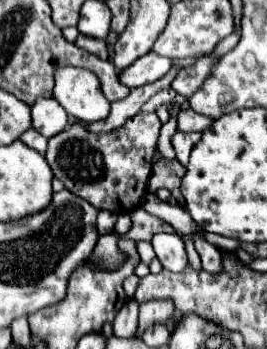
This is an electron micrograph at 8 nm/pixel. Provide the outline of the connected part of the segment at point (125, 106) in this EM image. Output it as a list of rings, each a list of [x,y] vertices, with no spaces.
[[[173,67],[163,79],[159,79],[159,81],[155,81],[155,83],[151,83],[151,85],[145,85],[145,87],[133,89],[133,91],[129,93],[129,97],[111,103],[111,113],[109,113],[107,119],[97,121],[95,125],[85,125],[85,129],[87,129],[87,131],[91,129],[91,133],[103,133],[103,131],[113,131],[113,129],[121,127],[127,119],[135,117],[135,115],[141,111],[141,105],[143,105],[149,97],[153,97],[159,89],[169,87],[169,85],[171,85],[171,77],[173,77],[177,71],[179,71],[179,67]]]

